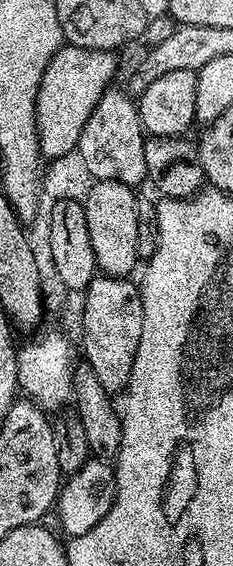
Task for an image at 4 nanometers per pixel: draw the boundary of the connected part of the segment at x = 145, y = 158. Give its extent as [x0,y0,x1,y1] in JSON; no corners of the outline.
[79,87,150,186]

